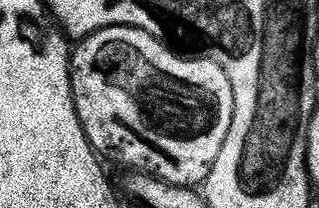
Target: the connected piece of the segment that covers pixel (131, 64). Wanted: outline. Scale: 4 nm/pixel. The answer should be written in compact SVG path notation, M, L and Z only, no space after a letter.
M105 27L77 40L70 52L70 88L74 98L76 117L99 156L107 160L110 158L112 162L126 167L122 169L154 175L155 178L162 179L165 183L174 183L177 187L194 187L205 180L212 169L212 161L216 161L216 153L220 153L220 145L224 145L224 133L228 133L228 125L232 125L232 85L222 66L214 59L187 57L171 49L162 40L144 33L144 29L139 27Z

